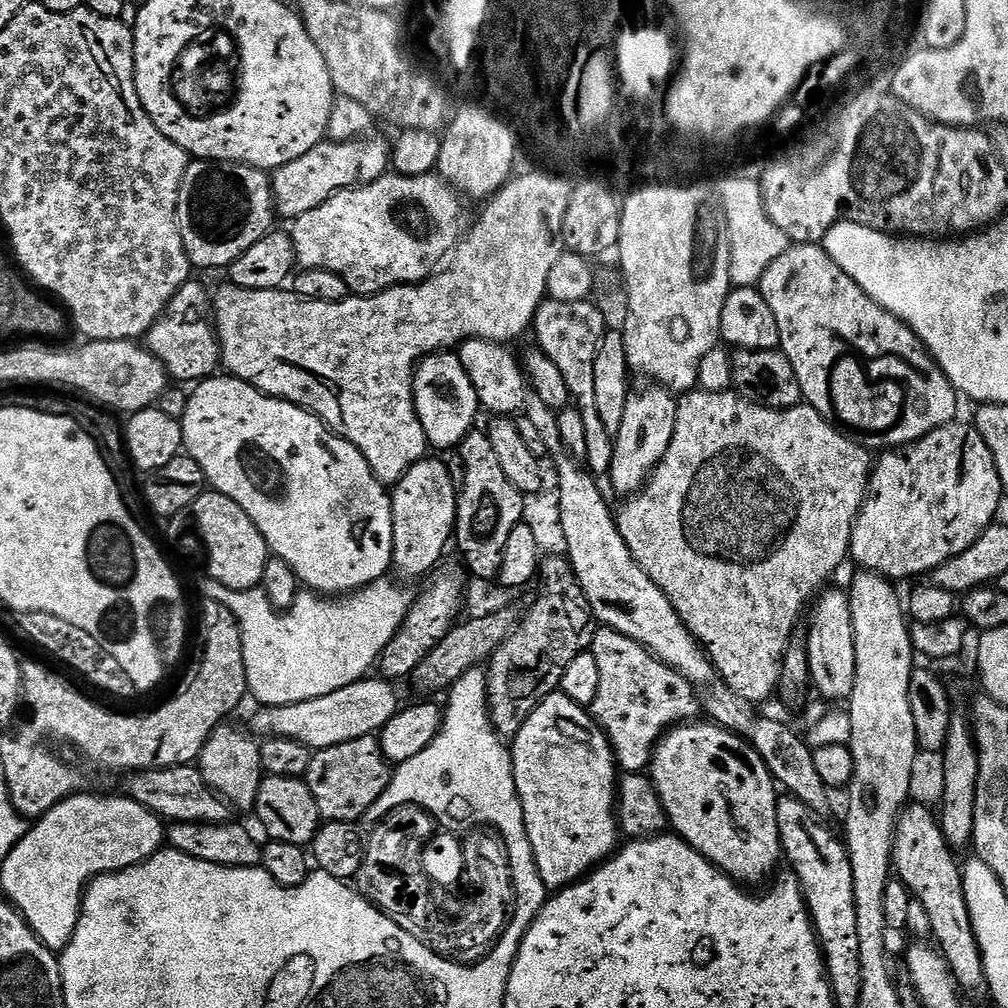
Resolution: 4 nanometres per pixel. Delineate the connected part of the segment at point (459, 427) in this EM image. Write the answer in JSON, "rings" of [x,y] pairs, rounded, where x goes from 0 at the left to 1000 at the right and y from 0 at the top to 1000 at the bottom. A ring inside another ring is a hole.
{"rings":[[[430,351],[422,353],[413,363],[409,374],[409,397],[413,401],[413,414],[419,419],[426,441],[432,444],[451,445],[460,438],[460,434],[469,428],[472,412],[477,412],[476,396],[458,363],[455,352]]]}

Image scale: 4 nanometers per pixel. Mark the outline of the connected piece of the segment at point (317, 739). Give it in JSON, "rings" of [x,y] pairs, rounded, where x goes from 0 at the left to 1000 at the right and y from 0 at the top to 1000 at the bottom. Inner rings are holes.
{"rings":[[[362,673],[351,676],[339,685],[331,685],[319,692],[295,698],[282,698],[279,702],[262,700],[257,703],[259,706],[251,708],[249,725],[258,732],[279,730],[295,734],[311,744],[335,740],[351,732],[368,730],[376,727],[398,701],[399,695],[393,691],[393,687],[389,683],[392,682],[384,675]]]}

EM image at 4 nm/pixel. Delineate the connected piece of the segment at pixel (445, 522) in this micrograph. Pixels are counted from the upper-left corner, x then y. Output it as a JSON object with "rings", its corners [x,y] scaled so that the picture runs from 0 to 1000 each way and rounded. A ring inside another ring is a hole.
{"rings":[[[422,454],[416,456],[411,462],[407,462],[407,466],[403,466],[401,473],[393,479],[388,485],[387,491],[389,493],[389,521],[391,522],[391,538],[389,539],[389,559],[392,566],[397,566],[401,571],[418,571],[418,573],[424,572],[426,568],[432,564],[433,561],[438,559],[441,555],[444,540],[446,544],[446,537],[449,535],[452,526],[452,490],[454,487],[453,477],[450,475],[450,468],[443,464],[437,456],[428,456],[428,454]]]}

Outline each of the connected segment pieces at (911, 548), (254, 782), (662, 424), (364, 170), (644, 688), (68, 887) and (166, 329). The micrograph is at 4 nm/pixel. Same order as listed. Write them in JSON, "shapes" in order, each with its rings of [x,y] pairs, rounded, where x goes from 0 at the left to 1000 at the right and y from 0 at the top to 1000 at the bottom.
{"shapes":[[[[945,419],[939,421],[938,425],[927,427],[923,431],[919,431],[914,437],[908,437],[905,440],[899,440],[895,444],[881,446],[876,449],[877,452],[868,457],[865,465],[865,474],[861,477],[861,491],[857,493],[857,500],[853,504],[853,509],[849,515],[849,520],[845,524],[845,542],[843,545],[844,555],[853,559],[854,564],[870,567],[872,571],[880,571],[886,576],[894,577],[900,571],[913,571],[916,569],[924,569],[928,563],[938,560],[942,554],[946,554],[950,550],[954,550],[969,536],[969,534],[983,524],[989,515],[988,507],[992,504],[992,495],[998,492],[998,486],[994,482],[994,478],[990,474],[990,466],[986,462],[986,454],[982,450],[982,442],[978,442],[978,438],[974,435],[967,423],[960,425],[953,419]]],[[[230,716],[217,718],[198,745],[196,761],[200,772],[216,789],[222,791],[231,803],[239,802],[240,805],[249,807],[254,800],[258,775],[264,767],[258,758],[258,738],[243,726],[233,722]]],[[[643,383],[636,389],[628,388],[621,399],[621,411],[617,411],[617,423],[609,430],[608,458],[605,467],[607,484],[615,494],[627,494],[643,479],[643,473],[651,467],[655,455],[661,450],[669,435],[672,394],[662,385]]],[[[354,137],[336,141],[322,141],[312,145],[292,161],[269,172],[272,210],[285,220],[293,220],[300,212],[315,208],[329,194],[346,187],[361,187],[379,177],[387,167],[387,143],[381,139]]],[[[592,622],[586,647],[593,657],[593,688],[585,700],[587,713],[603,730],[614,765],[635,768],[646,759],[647,747],[656,730],[668,720],[687,716],[695,709],[686,680],[663,663],[632,636],[603,622]]],[[[82,786],[59,794],[46,809],[39,811],[10,843],[2,858],[5,881],[3,884],[17,901],[28,903],[31,897],[48,897],[46,936],[53,942],[63,941],[73,927],[79,910],[81,890],[90,874],[97,869],[119,865],[123,861],[141,856],[142,853],[148,853],[154,845],[160,844],[165,833],[164,814],[153,809],[145,800],[130,794],[127,789],[94,790],[91,786]]],[[[188,276],[145,330],[145,344],[159,356],[168,374],[180,382],[190,383],[215,372],[220,354],[212,320],[211,291],[205,290],[194,276]]]]}

